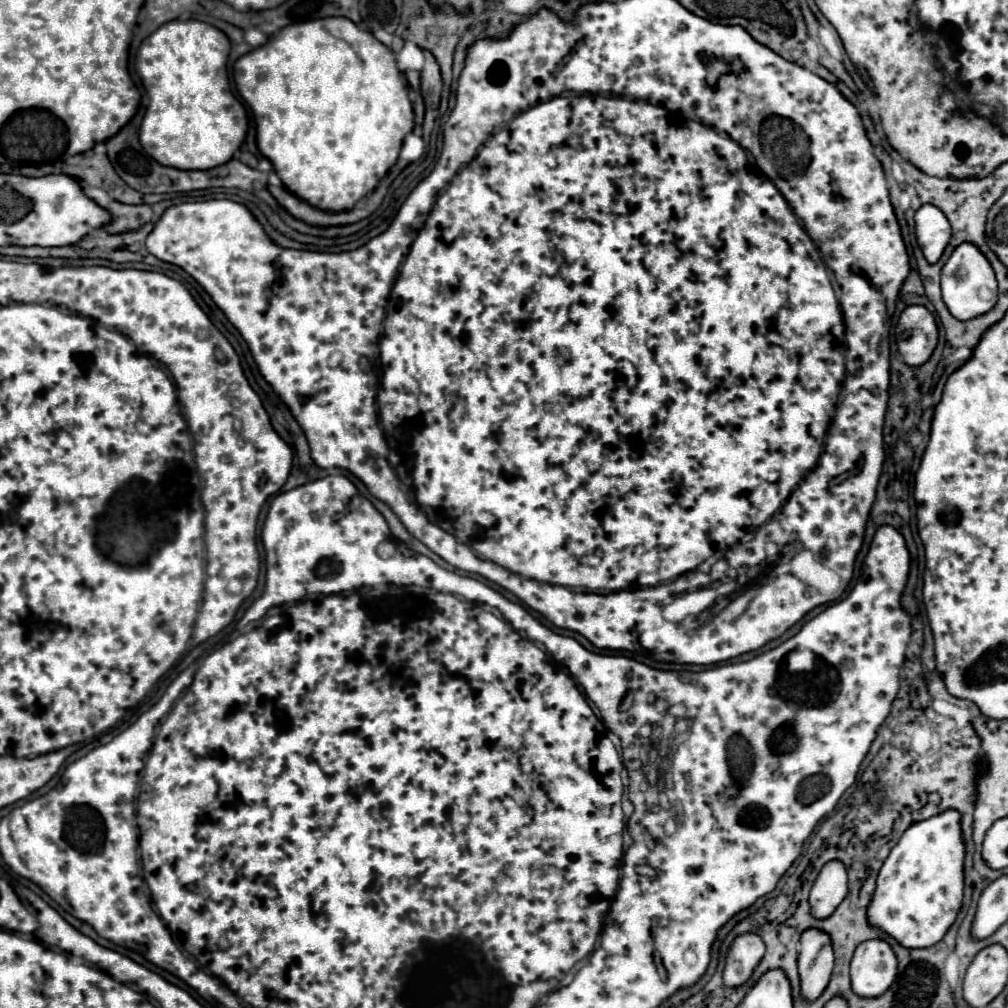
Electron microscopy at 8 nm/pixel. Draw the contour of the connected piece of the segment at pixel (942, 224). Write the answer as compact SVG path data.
M927 203L915 211L915 235L925 259L935 263L951 239L951 225L943 211L937 211L937 207Z

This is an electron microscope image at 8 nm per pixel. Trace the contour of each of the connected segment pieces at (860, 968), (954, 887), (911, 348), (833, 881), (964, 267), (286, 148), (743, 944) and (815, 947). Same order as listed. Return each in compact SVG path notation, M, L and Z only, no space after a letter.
M869 939L857 945L851 959L851 985L861 997L885 993L897 977L897 955L883 939Z
M943 811L933 819L913 823L879 871L877 889L867 911L871 925L877 925L907 949L939 943L963 905L963 863L965 843L959 811Z
M923 305L907 307L899 317L895 335L903 361L911 367L923 365L937 345L937 323L933 313Z
M837 859L825 863L819 877L813 883L809 903L815 917L829 917L847 895L847 871Z
M961 243L941 269L941 291L943 301L953 317L957 319L973 319L977 315L987 313L997 303L997 279L991 263L973 243Z
M347 17L311 19L311 21L301 21L301 23L293 23L293 25L283 27L281 31L277 31L269 39L269 43L249 51L247 55L243 55L243 57L239 57L235 61L235 65L233 65L233 79L235 79L239 95L245 99L245 103L251 107L251 111L255 115L257 147L259 147L261 155L267 157L273 163L275 173L279 175L283 185L293 195L297 195L299 199L307 201L309 205L325 209L325 211L345 211L345 209L351 209L361 197L371 193L375 189L375 185L379 183L379 179L391 169L391 165L395 165L399 149L401 149L401 143L403 143L405 135L413 129L413 107L411 107L411 101L409 95L407 95L407 79L397 69L393 51L389 47L385 47L381 41L377 41L369 31L357 27Z
M743 933L735 937L725 959L723 969L725 985L737 987L745 983L763 955L765 955L765 943L757 933Z
M809 927L801 933L801 953L799 953L799 975L801 975L801 995L809 1001L817 999L829 983L833 969L833 947L825 931Z

